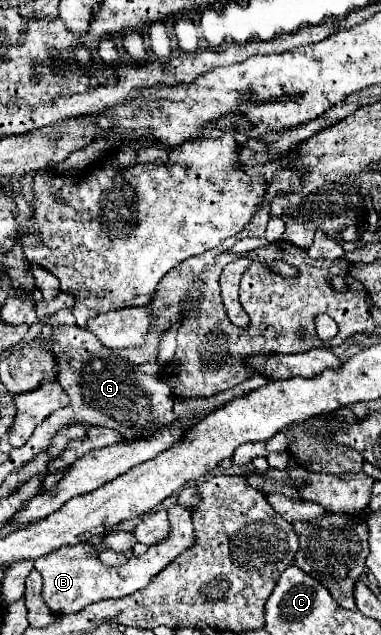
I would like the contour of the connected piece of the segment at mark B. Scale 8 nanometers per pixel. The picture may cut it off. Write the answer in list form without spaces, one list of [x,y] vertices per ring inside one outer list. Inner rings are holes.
[[[173,504],[169,508],[169,522],[171,522],[171,536],[155,546],[151,546],[141,556],[131,556],[121,568],[109,568],[101,564],[97,556],[91,556],[91,544],[77,544],[77,546],[65,546],[59,548],[47,556],[41,556],[35,560],[35,568],[43,576],[43,598],[47,606],[57,614],[75,614],[81,612],[87,604],[109,600],[109,598],[123,598],[127,594],[133,594],[149,584],[155,574],[159,574],[169,563],[171,563],[181,552],[191,548],[195,544],[195,528],[191,522],[191,512],[181,508],[179,504]]]

